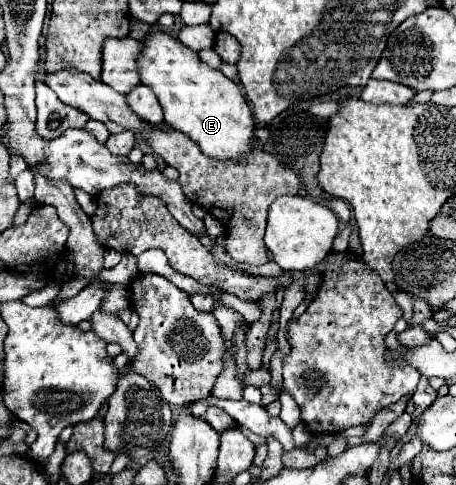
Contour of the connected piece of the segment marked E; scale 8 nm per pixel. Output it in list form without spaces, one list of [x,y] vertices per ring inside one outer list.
[[[153,32],[145,38],[143,54],[139,56],[141,80],[149,86],[165,112],[165,122],[193,138],[201,152],[215,160],[243,162],[255,150],[255,120],[239,86],[219,70],[203,64],[191,48],[163,32]]]

